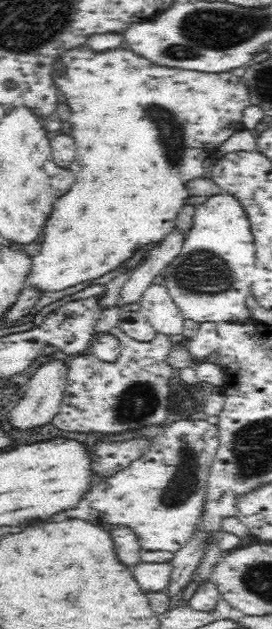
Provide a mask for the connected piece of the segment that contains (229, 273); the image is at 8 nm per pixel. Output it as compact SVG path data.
M218 193L208 197L207 201L203 202L203 204L193 206L193 214L191 214L191 230L184 235L183 248L181 248L181 252L179 252L179 255L176 258L173 258L169 264L163 266L160 275L163 276L163 288L167 289L171 301L173 301L175 307L181 311L183 318L189 318L189 320L195 320L195 322L199 323L229 322L229 320L243 321L251 317L251 313L247 311L247 307L243 305L243 300L245 300L245 296L247 296L247 292L249 292L249 289L247 289L249 281L246 280L246 277L250 275L251 268L253 268L253 262L255 262L254 244L251 243L251 231L249 231L247 217L243 214L243 208L241 208L239 201L237 201L235 197Z

